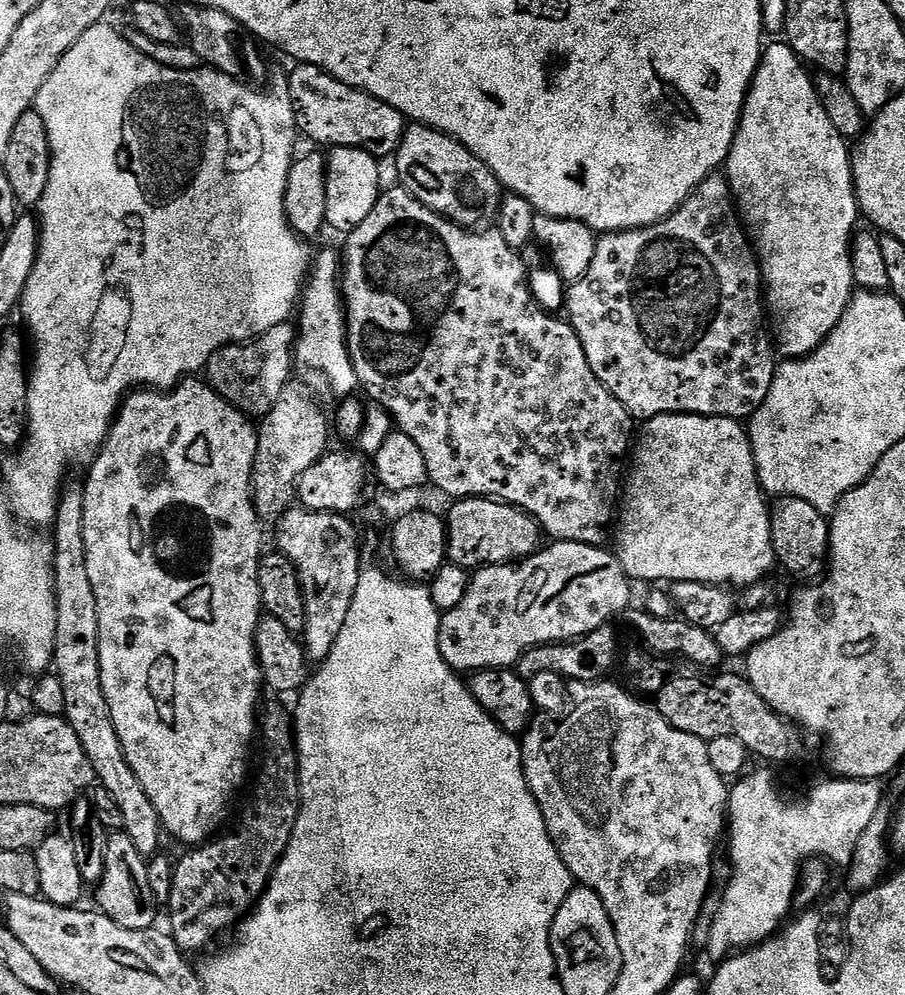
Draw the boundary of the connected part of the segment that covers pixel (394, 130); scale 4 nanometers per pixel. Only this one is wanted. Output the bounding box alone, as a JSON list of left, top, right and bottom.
[286,63,406,154]

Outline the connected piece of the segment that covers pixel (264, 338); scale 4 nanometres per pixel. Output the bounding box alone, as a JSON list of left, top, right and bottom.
[206,323,298,418]

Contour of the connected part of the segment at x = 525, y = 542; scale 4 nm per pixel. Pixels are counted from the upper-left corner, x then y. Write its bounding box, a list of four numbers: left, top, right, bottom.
[446,496,542,570]

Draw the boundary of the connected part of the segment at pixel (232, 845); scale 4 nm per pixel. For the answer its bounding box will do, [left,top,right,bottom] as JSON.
[167,703,300,954]

